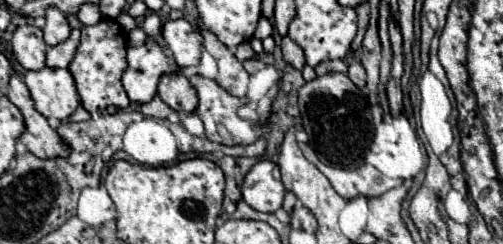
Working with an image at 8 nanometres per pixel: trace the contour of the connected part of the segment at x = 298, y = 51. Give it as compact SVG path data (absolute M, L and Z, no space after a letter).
M284 36L284 38L282 38L280 48L282 48L284 60L286 60L286 62L290 62L296 70L302 70L302 66L306 64L306 58L304 58L302 48L300 48L296 42L292 42L288 36Z

